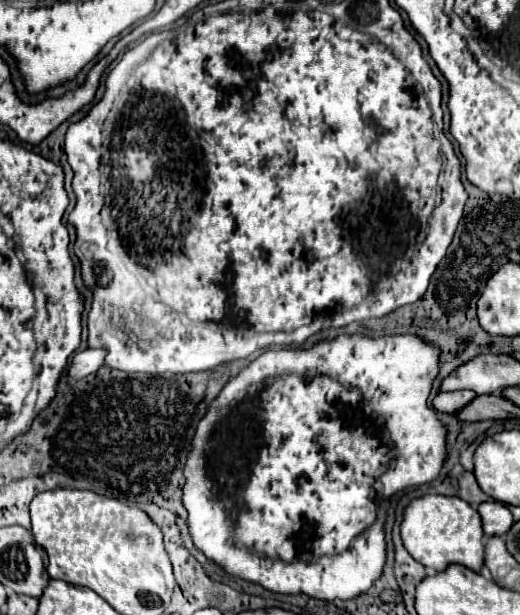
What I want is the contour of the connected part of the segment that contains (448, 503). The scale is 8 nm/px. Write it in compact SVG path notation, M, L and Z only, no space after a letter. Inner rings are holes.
M426 494L414 498L404 512L400 530L410 556L434 572L440 572L450 564L462 564L474 572L484 566L484 530L480 514L456 496Z

